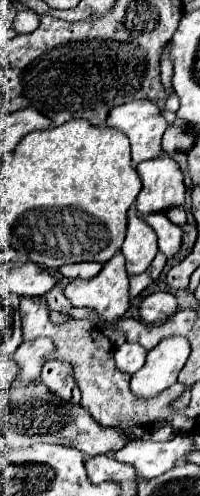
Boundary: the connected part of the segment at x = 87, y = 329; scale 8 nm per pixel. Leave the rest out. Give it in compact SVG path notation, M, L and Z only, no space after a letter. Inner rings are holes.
M20 297L20 315L22 315L24 341L36 337L50 337L56 345L56 351L50 355L50 359L64 359L74 365L76 383L82 391L82 407L86 407L100 425L122 427L124 431L126 429L130 431L134 427L164 423L174 417L176 411L170 407L170 403L174 403L180 397L184 385L174 383L168 389L164 389L160 395L150 399L136 397L128 387L130 375L118 371L114 363L114 345L102 335L102 331L96 325L92 325L90 319L74 319L60 325L52 323L44 297Z

